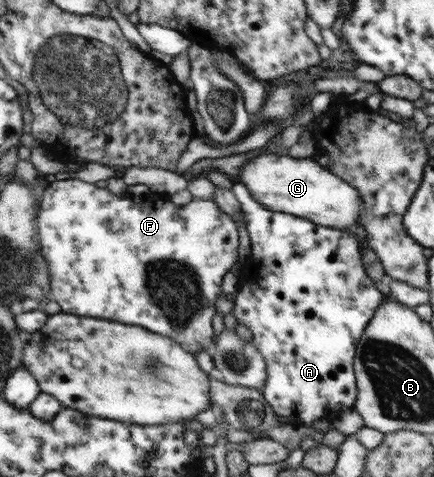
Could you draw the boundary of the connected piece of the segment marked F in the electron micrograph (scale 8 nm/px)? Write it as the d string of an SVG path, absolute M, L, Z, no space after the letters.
M60 176L59 180L49 184L44 190L43 205L40 210L39 228L40 242L44 256L52 268L54 274L54 294L50 294L50 300L60 302L68 312L68 314L82 314L82 316L92 316L92 318L110 318L110 320L120 320L126 324L138 324L138 326L146 326L148 330L158 330L158 334L166 334L178 342L182 342L182 346L192 351L200 353L208 348L210 338L214 334L212 330L212 316L216 314L214 302L220 296L220 286L222 286L222 278L230 272L230 268L234 266L236 258L238 258L238 230L236 224L230 220L230 215L222 211L214 200L203 200L193 198L184 206L176 206L172 201L164 202L164 200L145 200L144 202L136 202L130 200L128 196L118 197L107 188L99 188L92 182L75 177Z

